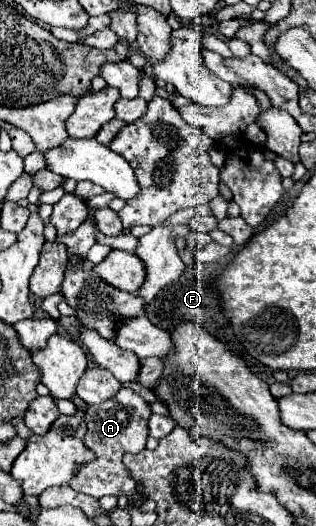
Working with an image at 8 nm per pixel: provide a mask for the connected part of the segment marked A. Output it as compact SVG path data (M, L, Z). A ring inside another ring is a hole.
M120 388L114 398L102 404L92 404L84 414L88 424L84 444L90 450L94 450L96 460L82 466L78 474L70 480L70 486L94 498L102 498L106 494L112 496L126 494L126 498L132 498L136 492L136 482L130 478L130 472L122 466L122 456L126 452L140 452L146 446L150 414L152 414L150 404L144 398L140 398L132 388Z

